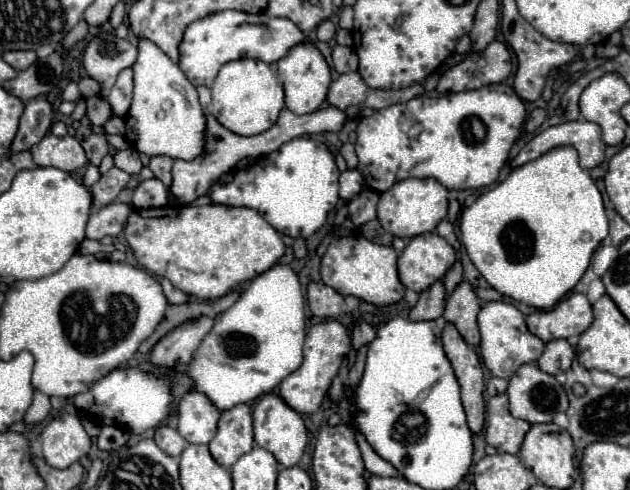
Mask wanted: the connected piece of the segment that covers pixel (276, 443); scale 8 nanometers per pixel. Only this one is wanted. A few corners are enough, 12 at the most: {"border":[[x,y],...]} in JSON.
{"border":[[267,393],[253,409],[255,443],[283,467],[307,445],[301,415]]}

